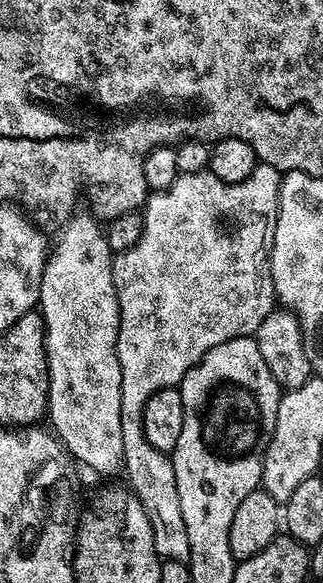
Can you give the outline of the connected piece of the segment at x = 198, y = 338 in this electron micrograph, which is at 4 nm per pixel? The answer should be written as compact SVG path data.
M257 165L248 176L248 180L239 182L225 182L210 173L209 169L198 171L195 174L179 173L175 182L167 188L151 193L147 197L144 207L144 232L140 240L132 248L114 259L114 283L118 289L118 311L120 312L120 328L118 329L118 359L120 360L120 436L124 436L124 452L122 453L122 466L126 470L125 481L129 489L134 491L148 520L152 524L152 540L156 544L159 558L171 562L186 562L190 558L188 548L188 528L184 528L184 512L180 512L180 492L176 492L176 472L174 459L171 455L160 452L160 448L152 448L148 444L148 436L144 436L144 404L152 400L156 392L169 386L178 386L183 376L187 374L198 359L206 355L216 344L224 344L233 338L248 338L254 336L264 318L275 309L274 281L270 271L270 249L274 243L274 229L278 219L278 189L282 186L282 174L271 166Z

